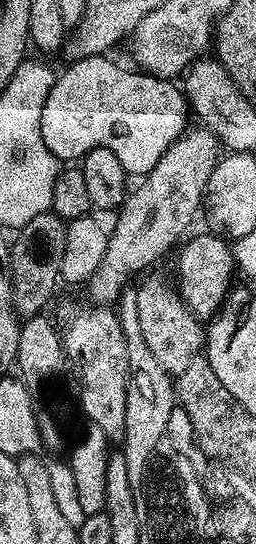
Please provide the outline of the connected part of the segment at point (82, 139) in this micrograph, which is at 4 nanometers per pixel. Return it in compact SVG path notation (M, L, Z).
M103 54L74 59L62 75L60 72L54 78L51 93L47 93L47 101L43 105L43 141L58 161L80 161L91 149L111 149L111 153L119 157L126 176L144 177L155 169L159 157L171 149L173 142L185 134L190 126L191 108L184 90L176 82L158 79L156 75L140 69L123 71L119 64L112 63L109 58L108 54Z

